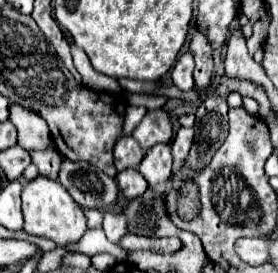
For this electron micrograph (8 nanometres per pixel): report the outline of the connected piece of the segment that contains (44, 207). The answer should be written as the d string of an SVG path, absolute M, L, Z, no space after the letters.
M37 176L35 180L27 182L27 186L23 188L21 200L23 200L23 220L25 220L23 230L29 236L49 238L57 242L57 246L65 246L65 244L77 242L87 230L87 220L85 220L83 210L77 206L71 194L57 180Z

